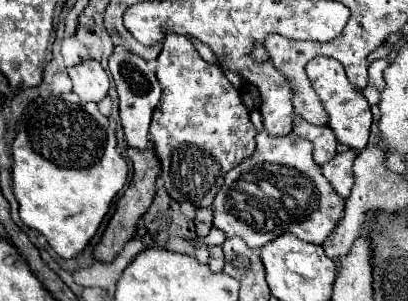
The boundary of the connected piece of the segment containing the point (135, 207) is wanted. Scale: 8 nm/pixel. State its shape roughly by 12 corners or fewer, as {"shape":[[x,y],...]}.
{"shape":[[127,147],[133,179],[95,249],[111,263],[133,239],[161,173],[151,147]]}

